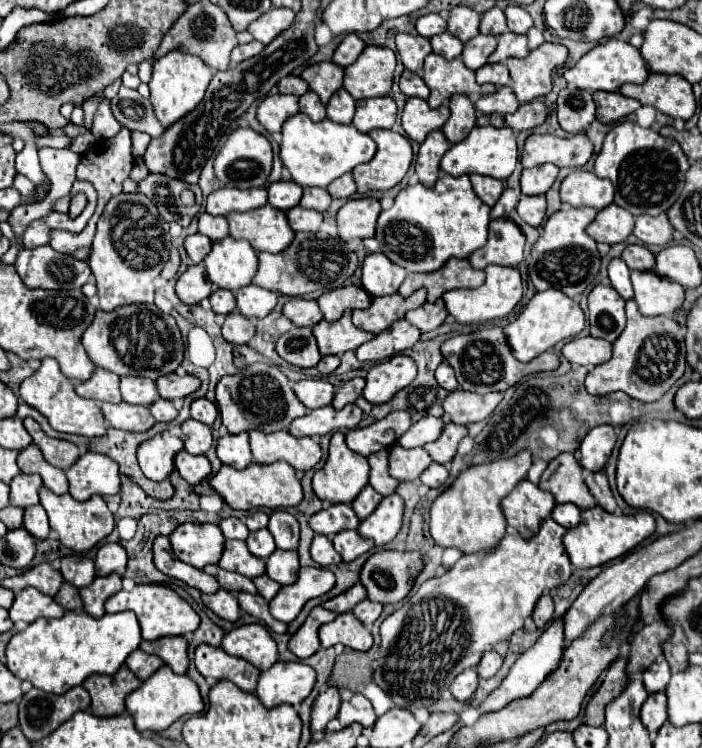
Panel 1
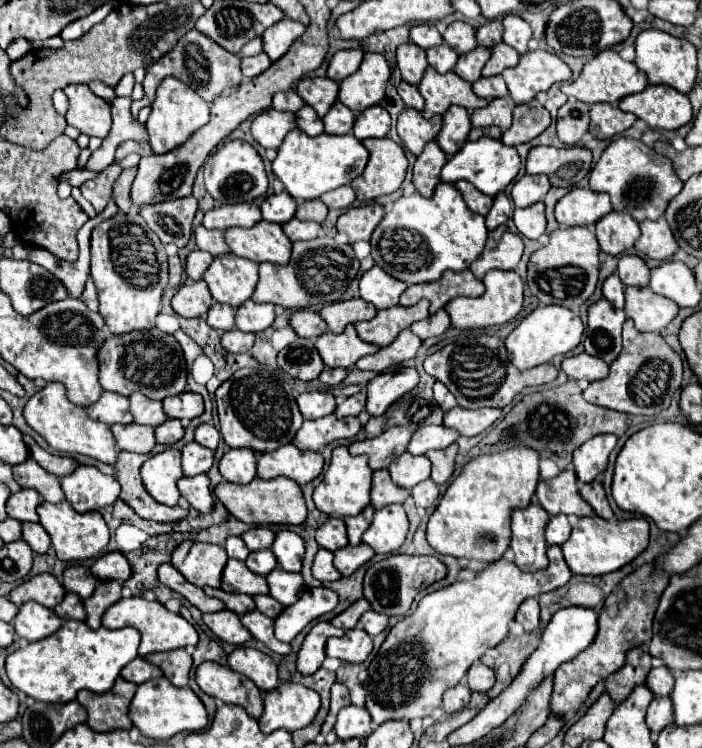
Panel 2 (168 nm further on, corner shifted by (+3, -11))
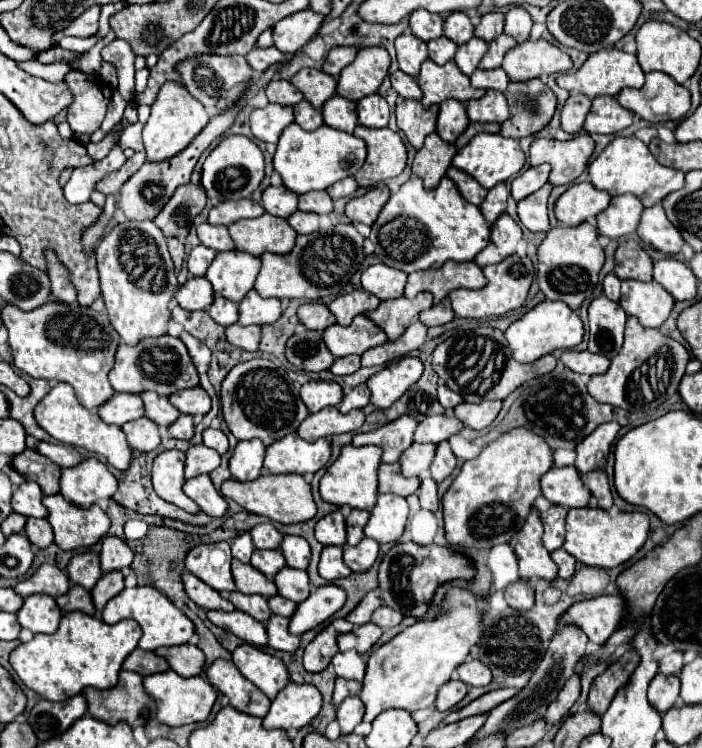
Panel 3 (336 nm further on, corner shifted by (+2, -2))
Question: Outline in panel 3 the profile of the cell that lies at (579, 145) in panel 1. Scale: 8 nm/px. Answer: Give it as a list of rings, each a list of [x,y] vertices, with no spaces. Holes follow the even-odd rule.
[[[587,132],[577,134],[567,142],[535,138],[529,152],[531,152],[531,166],[537,164],[551,164],[549,182],[557,184],[571,184],[587,166],[589,158],[593,156],[595,142]]]

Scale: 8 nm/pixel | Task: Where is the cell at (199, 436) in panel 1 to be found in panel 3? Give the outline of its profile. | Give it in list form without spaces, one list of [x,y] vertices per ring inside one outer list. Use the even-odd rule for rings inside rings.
[[[193,444],[185,452],[185,478],[193,478],[199,474],[209,474],[221,464],[221,456],[215,450],[209,450],[209,446]]]

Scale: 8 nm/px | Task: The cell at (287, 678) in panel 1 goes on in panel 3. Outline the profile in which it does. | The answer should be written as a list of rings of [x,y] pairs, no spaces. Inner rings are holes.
[[[289,682],[271,702],[271,710],[267,712],[267,716],[263,718],[263,726],[265,728],[283,728],[287,732],[291,730],[299,730],[305,724],[309,724],[321,710],[321,692],[313,686],[313,684],[297,684],[297,682]]]

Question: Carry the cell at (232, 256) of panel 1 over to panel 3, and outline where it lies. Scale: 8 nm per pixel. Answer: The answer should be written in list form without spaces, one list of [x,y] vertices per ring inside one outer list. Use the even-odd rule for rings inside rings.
[[[217,252],[207,270],[207,280],[213,284],[213,290],[217,294],[233,302],[241,302],[241,298],[253,288],[259,266],[259,258],[249,252]]]

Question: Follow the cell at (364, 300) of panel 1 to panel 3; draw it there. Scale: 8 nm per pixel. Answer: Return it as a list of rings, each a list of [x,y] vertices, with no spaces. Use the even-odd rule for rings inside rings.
[[[353,290],[349,294],[343,294],[343,296],[335,298],[329,304],[329,310],[335,314],[337,324],[349,326],[355,316],[365,314],[369,310],[375,310],[379,306],[379,302],[381,300],[377,300],[373,294],[369,294],[365,290]]]

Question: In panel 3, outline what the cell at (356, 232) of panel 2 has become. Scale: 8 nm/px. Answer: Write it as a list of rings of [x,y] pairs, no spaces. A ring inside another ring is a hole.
[[[377,186],[373,190],[369,190],[365,196],[349,200],[345,214],[351,222],[361,222],[361,224],[371,226],[377,220],[379,212],[381,212],[381,208],[385,206],[387,200],[389,200],[389,188]]]

